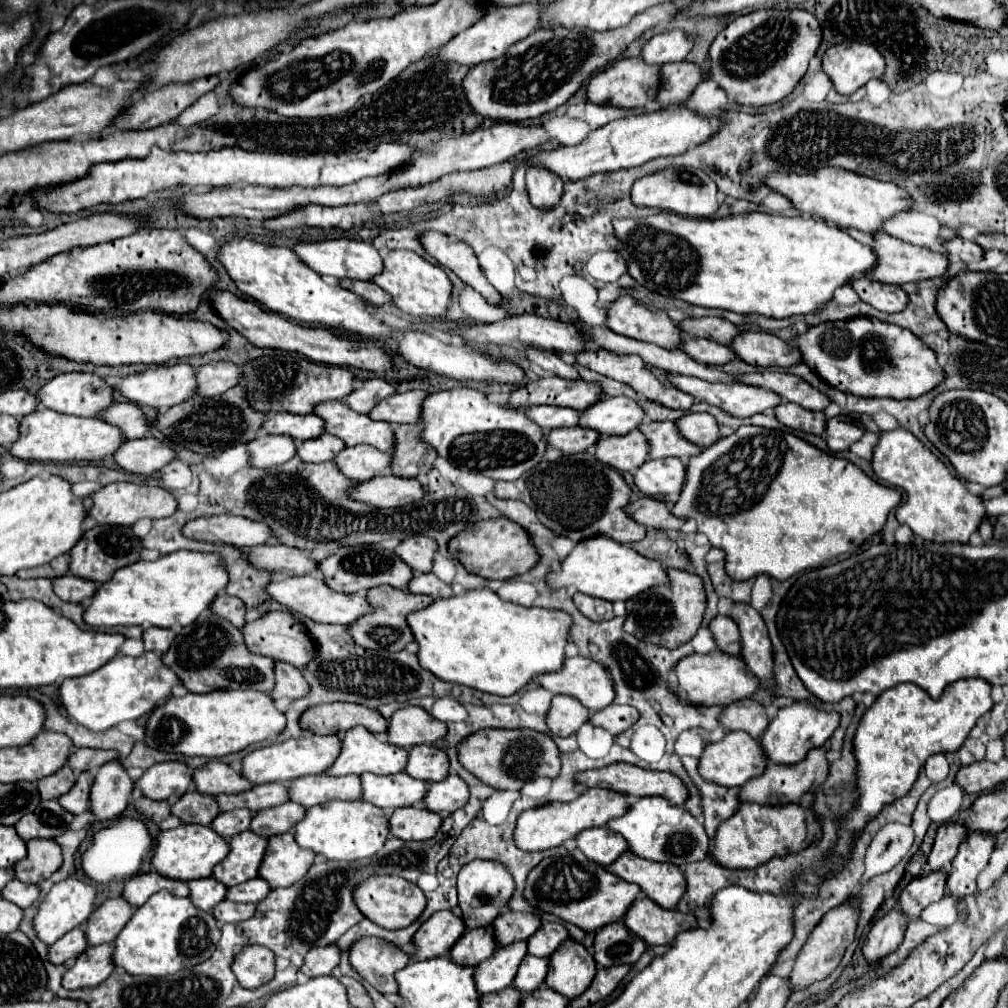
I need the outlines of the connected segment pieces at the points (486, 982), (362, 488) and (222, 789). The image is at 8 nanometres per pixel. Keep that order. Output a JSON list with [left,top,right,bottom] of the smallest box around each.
[[473,942,525,994],[349,474,425,510],[193,760,251,796]]

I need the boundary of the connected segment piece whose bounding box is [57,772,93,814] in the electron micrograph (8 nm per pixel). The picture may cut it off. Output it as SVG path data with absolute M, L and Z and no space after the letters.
M89 772L79 774L75 786L63 794L61 798L57 798L57 802L71 814L83 814L89 810L89 786L93 784L93 776Z

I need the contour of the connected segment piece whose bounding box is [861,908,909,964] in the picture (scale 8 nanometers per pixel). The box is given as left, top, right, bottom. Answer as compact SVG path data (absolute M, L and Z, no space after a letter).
M897 908L891 910L881 920L877 920L871 926L871 930L867 934L867 940L865 940L863 948L861 948L865 960L869 964L877 964L881 958L895 952L899 948L899 944L903 942L907 922L909 920L905 918L905 914L901 914Z

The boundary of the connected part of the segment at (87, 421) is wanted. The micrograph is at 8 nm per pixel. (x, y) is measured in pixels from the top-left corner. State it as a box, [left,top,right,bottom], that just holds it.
[7,408,123,462]

